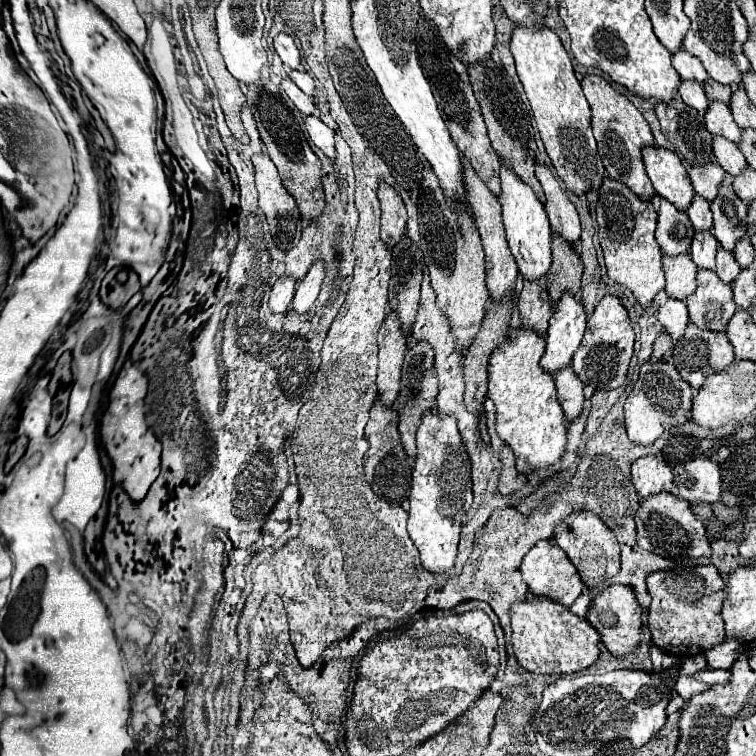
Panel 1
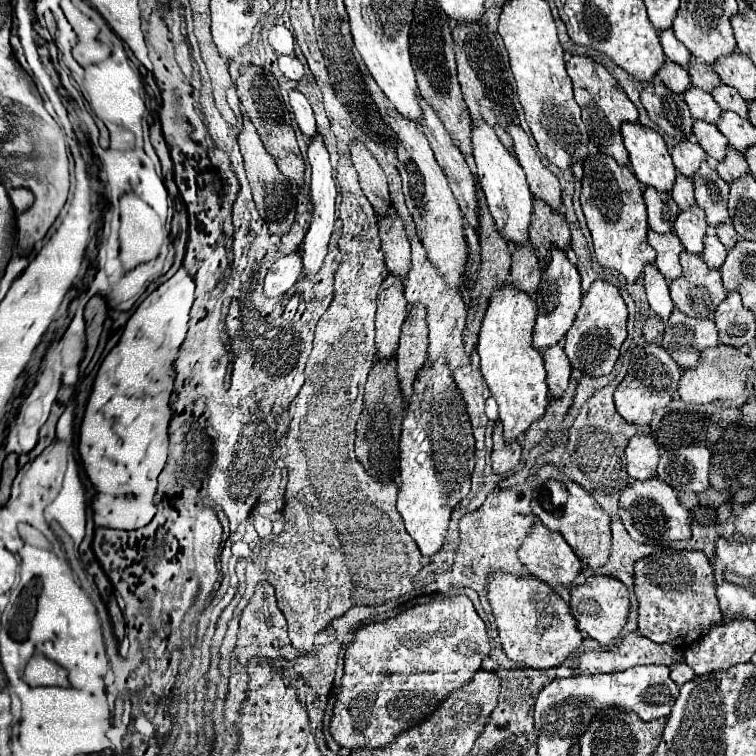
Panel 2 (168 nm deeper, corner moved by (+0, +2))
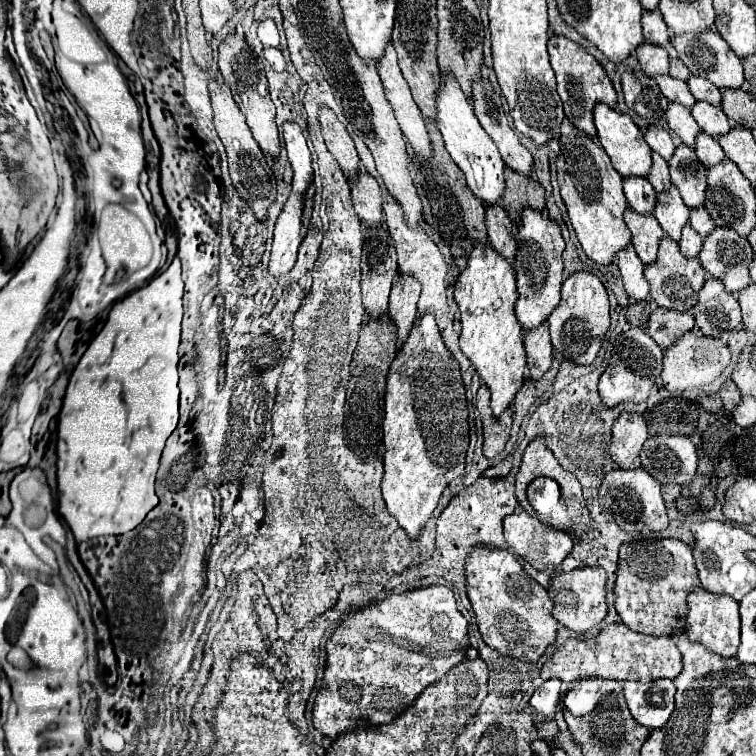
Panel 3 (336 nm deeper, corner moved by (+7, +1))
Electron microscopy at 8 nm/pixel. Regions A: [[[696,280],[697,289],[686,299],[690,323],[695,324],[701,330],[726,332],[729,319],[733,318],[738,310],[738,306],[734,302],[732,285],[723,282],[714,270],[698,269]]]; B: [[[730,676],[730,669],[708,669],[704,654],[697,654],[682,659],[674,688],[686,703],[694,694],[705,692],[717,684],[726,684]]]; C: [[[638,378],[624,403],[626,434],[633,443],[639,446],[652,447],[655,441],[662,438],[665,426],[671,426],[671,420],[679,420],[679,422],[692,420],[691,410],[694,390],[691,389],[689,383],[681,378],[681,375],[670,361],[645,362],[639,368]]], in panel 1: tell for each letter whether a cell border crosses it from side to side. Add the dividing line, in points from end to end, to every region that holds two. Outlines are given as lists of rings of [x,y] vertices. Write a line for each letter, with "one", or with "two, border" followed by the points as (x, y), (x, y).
A: one
B: two, border (707, 669), (691, 675), (677, 676)
C: one

